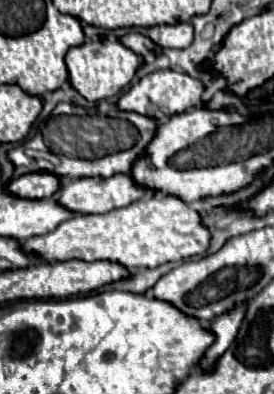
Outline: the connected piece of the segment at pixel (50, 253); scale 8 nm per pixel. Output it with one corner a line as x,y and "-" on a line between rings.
154,194
152,198
136,200
128,208
118,208
112,212
74,218
62,222
54,232
44,236
34,236
24,242
28,252
40,252
44,260
114,260
126,268
156,268
166,262
180,262
196,254
204,254
210,246
210,230
202,224
200,214
192,210
178,196

